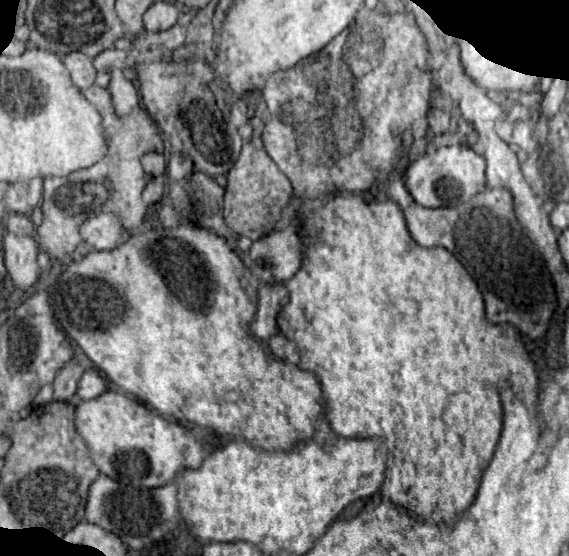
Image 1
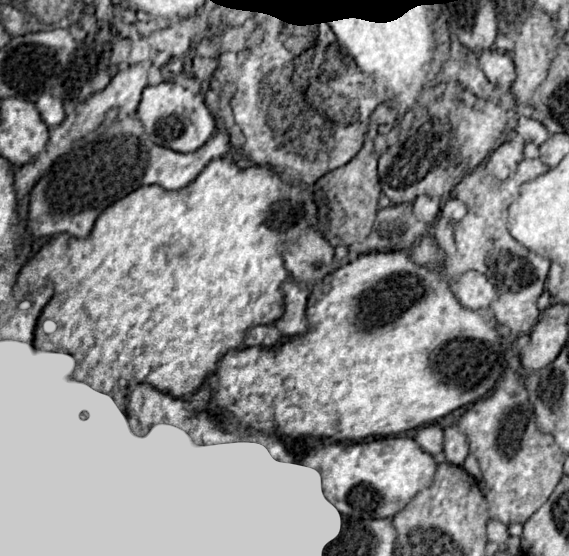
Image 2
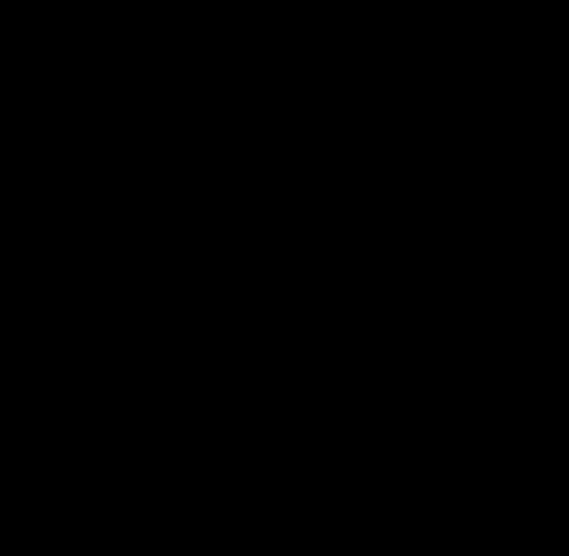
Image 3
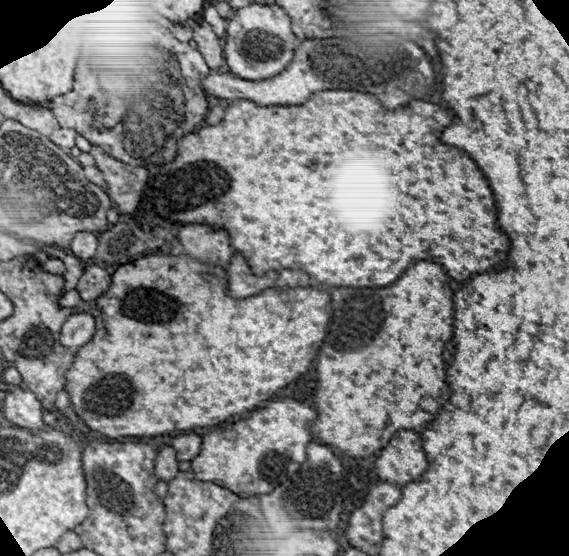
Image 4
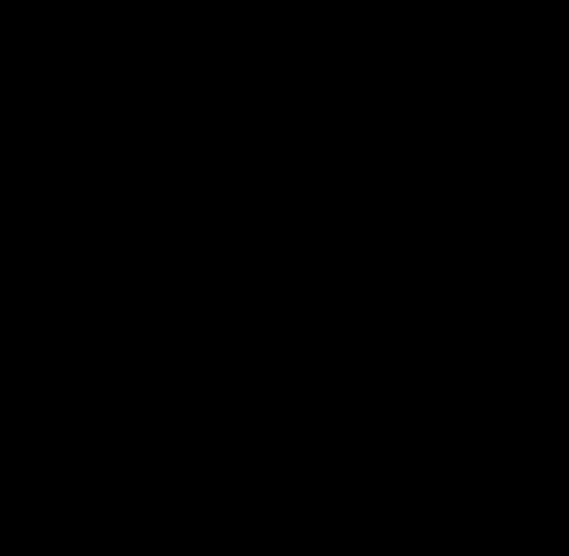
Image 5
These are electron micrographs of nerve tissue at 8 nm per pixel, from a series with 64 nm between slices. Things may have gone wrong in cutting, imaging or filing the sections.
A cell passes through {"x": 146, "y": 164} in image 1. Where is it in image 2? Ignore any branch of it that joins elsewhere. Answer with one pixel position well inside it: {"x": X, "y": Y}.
{"x": 455, "y": 209}

